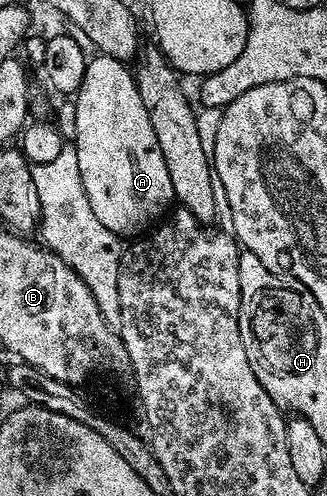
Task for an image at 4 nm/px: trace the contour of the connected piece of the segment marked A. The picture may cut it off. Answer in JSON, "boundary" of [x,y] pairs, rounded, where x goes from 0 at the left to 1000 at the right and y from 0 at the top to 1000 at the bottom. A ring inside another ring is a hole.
{"boundary":[[[306,107],[263,125],[248,177],[229,188],[229,302],[242,317],[242,357],[291,438],[361,478],[419,478],[453,468],[520,423],[517,409],[532,407],[532,397],[511,331],[498,327],[498,308],[486,308],[474,260],[462,260],[462,236],[437,212],[437,196],[425,196],[410,145],[382,135],[391,133],[373,121]]]}

